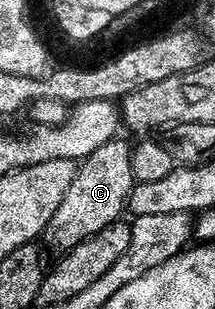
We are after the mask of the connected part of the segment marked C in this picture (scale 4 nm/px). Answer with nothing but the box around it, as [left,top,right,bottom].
[42,138,137,254]

